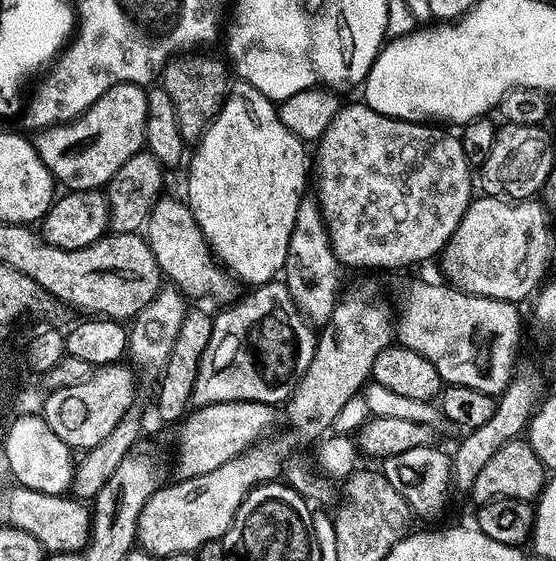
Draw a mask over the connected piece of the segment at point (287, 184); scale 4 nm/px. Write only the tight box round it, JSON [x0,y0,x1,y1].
[185,82,309,286]

